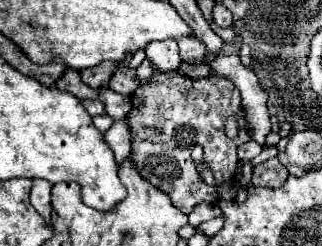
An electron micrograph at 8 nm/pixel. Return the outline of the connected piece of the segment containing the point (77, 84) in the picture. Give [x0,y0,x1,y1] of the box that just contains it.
[55,68,99,100]

